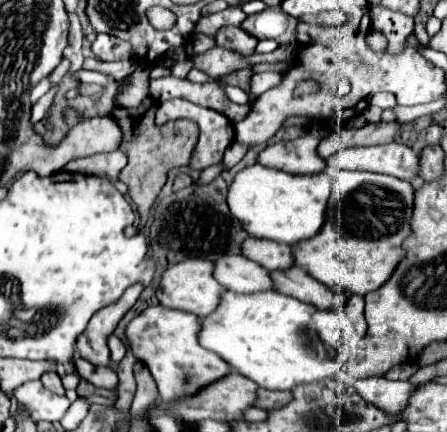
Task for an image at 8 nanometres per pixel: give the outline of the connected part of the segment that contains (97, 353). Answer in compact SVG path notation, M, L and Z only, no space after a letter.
M129 287L129 291L125 291L125 295L117 303L103 307L101 311L97 311L97 315L93 315L89 327L85 329L81 339L77 339L77 351L83 359L93 365L111 367L111 351L107 347L107 339L125 317L125 313L133 307L141 291L143 287Z

